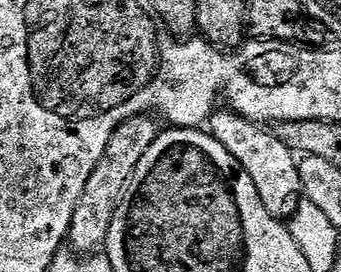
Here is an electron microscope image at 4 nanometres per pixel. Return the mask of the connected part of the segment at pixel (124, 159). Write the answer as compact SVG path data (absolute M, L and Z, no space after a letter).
M137 114L134 118L124 120L124 124L120 124L120 128L112 132L112 140L108 140L108 148L104 148L104 156L100 156L100 164L92 168L92 176L88 176L88 184L84 184L80 204L76 204L72 212L68 242L75 251L90 256L105 247L106 237L112 228L112 220L122 206L122 197L126 195L128 184L136 172L136 164L144 160L144 152L152 148L159 133L159 119L149 114Z

